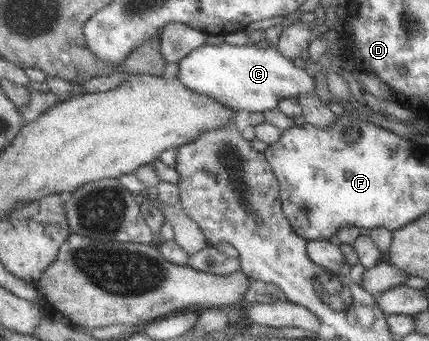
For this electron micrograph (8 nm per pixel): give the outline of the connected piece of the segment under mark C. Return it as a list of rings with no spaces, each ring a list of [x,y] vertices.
[[[206,44],[198,48],[191,56],[180,63],[179,80],[190,89],[202,95],[208,95],[218,102],[234,108],[235,110],[248,110],[252,112],[265,113],[267,110],[279,108],[280,101],[284,98],[298,99],[304,94],[316,94],[316,85],[312,73],[296,67],[292,59],[280,53],[280,49],[270,46],[267,49],[258,46],[245,45],[235,46],[232,44]]]

